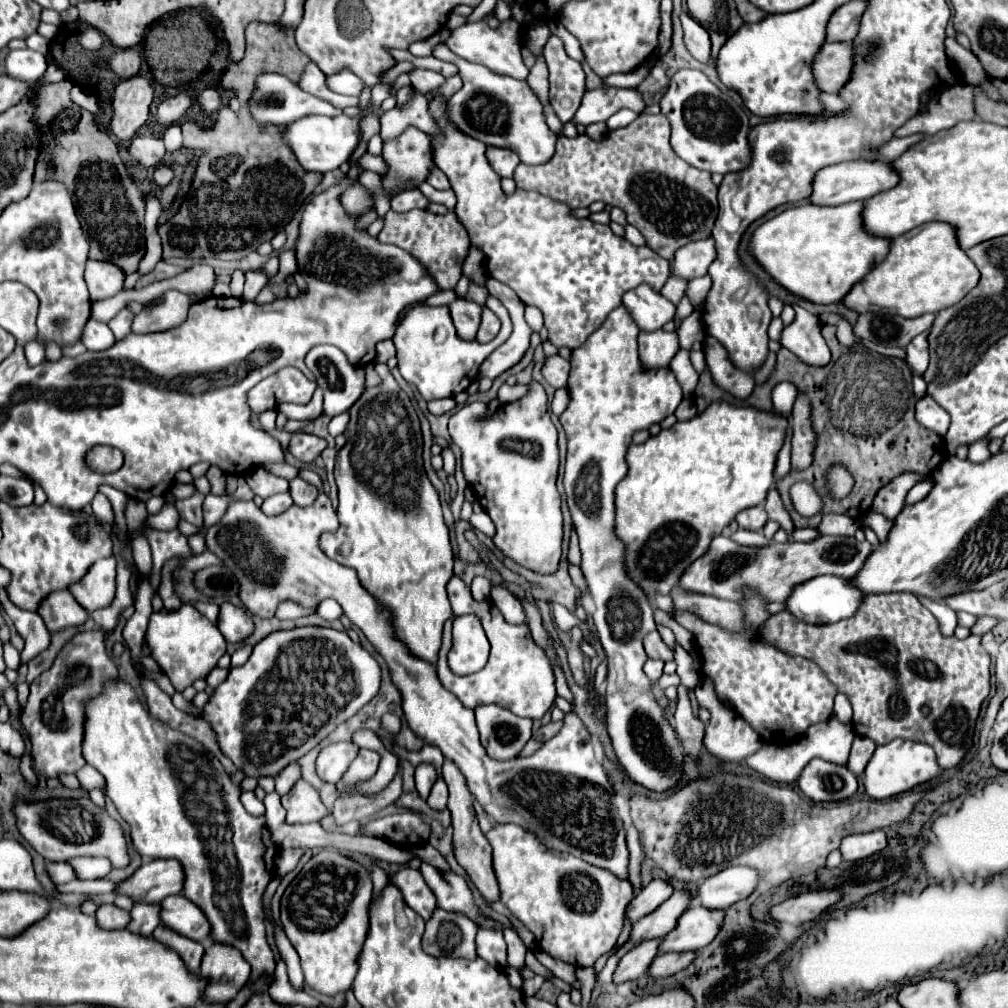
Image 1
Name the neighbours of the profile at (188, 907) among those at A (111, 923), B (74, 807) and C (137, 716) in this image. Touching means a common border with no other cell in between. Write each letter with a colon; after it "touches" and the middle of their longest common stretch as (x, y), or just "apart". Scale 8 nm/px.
A: apart
B: apart
C: touches (201, 910)

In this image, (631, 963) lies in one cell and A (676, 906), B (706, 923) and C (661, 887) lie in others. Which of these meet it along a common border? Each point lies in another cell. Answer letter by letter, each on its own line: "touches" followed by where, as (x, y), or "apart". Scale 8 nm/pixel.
A: touches (647, 939)
B: touches (659, 944)
C: apart

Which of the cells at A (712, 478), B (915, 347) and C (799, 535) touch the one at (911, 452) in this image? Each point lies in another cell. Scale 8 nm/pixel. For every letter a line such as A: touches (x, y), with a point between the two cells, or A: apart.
A: touches (737, 405)
B: touches (909, 366)
C: touches (805, 526)

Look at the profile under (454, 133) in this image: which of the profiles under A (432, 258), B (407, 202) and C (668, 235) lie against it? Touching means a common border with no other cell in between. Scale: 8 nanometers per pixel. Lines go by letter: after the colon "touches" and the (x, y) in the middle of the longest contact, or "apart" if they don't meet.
A: touches (463, 225)
B: apart
C: touches (545, 195)

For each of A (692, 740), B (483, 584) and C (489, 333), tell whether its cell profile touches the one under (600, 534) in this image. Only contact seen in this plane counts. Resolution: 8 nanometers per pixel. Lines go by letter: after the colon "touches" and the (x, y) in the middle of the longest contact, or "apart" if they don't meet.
A: touches (674, 728)
B: apart
C: apart

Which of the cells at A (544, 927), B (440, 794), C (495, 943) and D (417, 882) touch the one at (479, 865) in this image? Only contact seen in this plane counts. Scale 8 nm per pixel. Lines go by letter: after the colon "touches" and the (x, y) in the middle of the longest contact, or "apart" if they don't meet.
A: touches (492, 866)
B: touches (447, 791)
C: apart
D: apart

